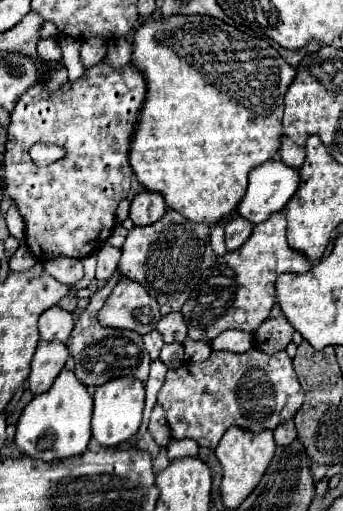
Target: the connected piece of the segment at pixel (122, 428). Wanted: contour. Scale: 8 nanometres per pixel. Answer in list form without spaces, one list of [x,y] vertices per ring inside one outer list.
[[[120,377],[112,379],[94,393],[94,415],[92,415],[92,437],[102,447],[118,447],[120,443],[128,441],[136,435],[144,409],[144,385],[134,377]]]

